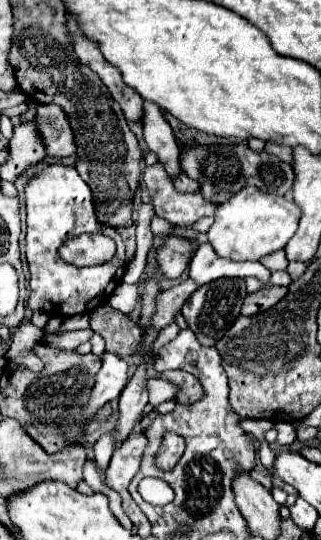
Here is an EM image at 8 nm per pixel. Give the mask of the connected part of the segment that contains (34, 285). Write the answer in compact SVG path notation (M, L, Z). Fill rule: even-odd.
M47 165L41 175L29 181L25 189L27 205L27 263L31 271L29 281L29 307L31 311L43 311L51 317L73 317L85 311L93 311L109 301L119 277L125 273L125 246L115 228L101 225L93 207L93 193L89 185L79 177L75 167L67 165ZM100 231L113 238L116 253L111 261L95 267L75 267L65 265L57 255L57 249L81 233Z

